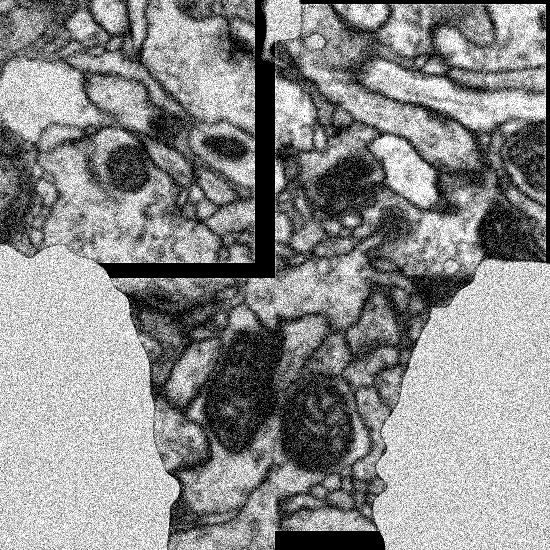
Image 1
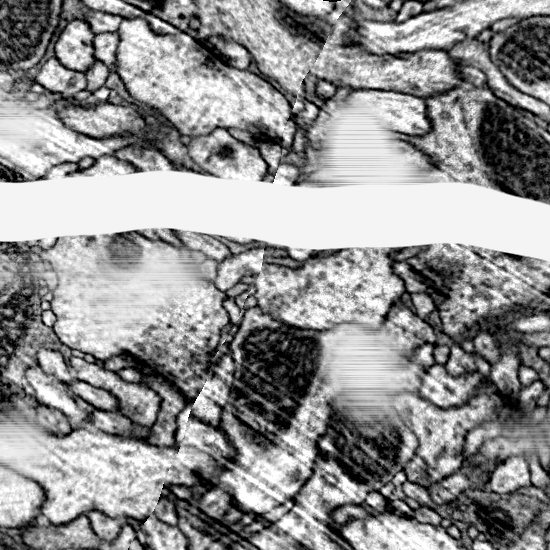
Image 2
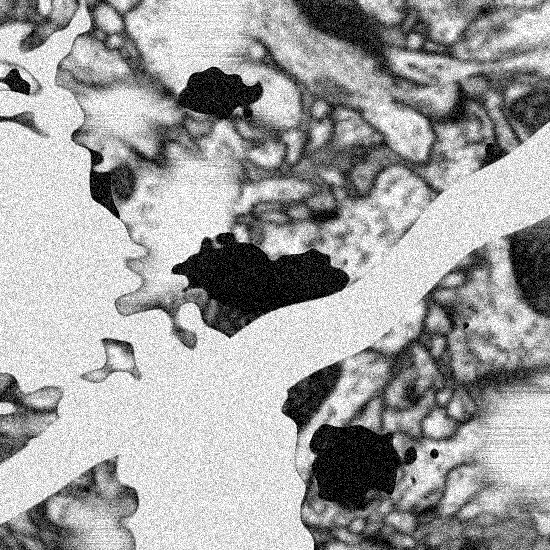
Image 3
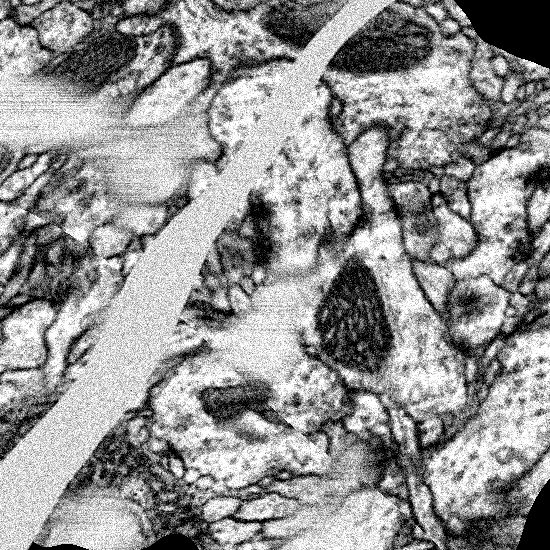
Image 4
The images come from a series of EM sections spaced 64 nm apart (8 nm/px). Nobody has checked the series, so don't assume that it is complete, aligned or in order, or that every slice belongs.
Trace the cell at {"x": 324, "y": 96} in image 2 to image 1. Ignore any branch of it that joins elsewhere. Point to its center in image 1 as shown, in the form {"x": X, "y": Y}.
{"x": 342, "y": 120}

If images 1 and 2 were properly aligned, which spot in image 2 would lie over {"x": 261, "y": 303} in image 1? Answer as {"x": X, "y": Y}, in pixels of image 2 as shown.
{"x": 268, "y": 308}

